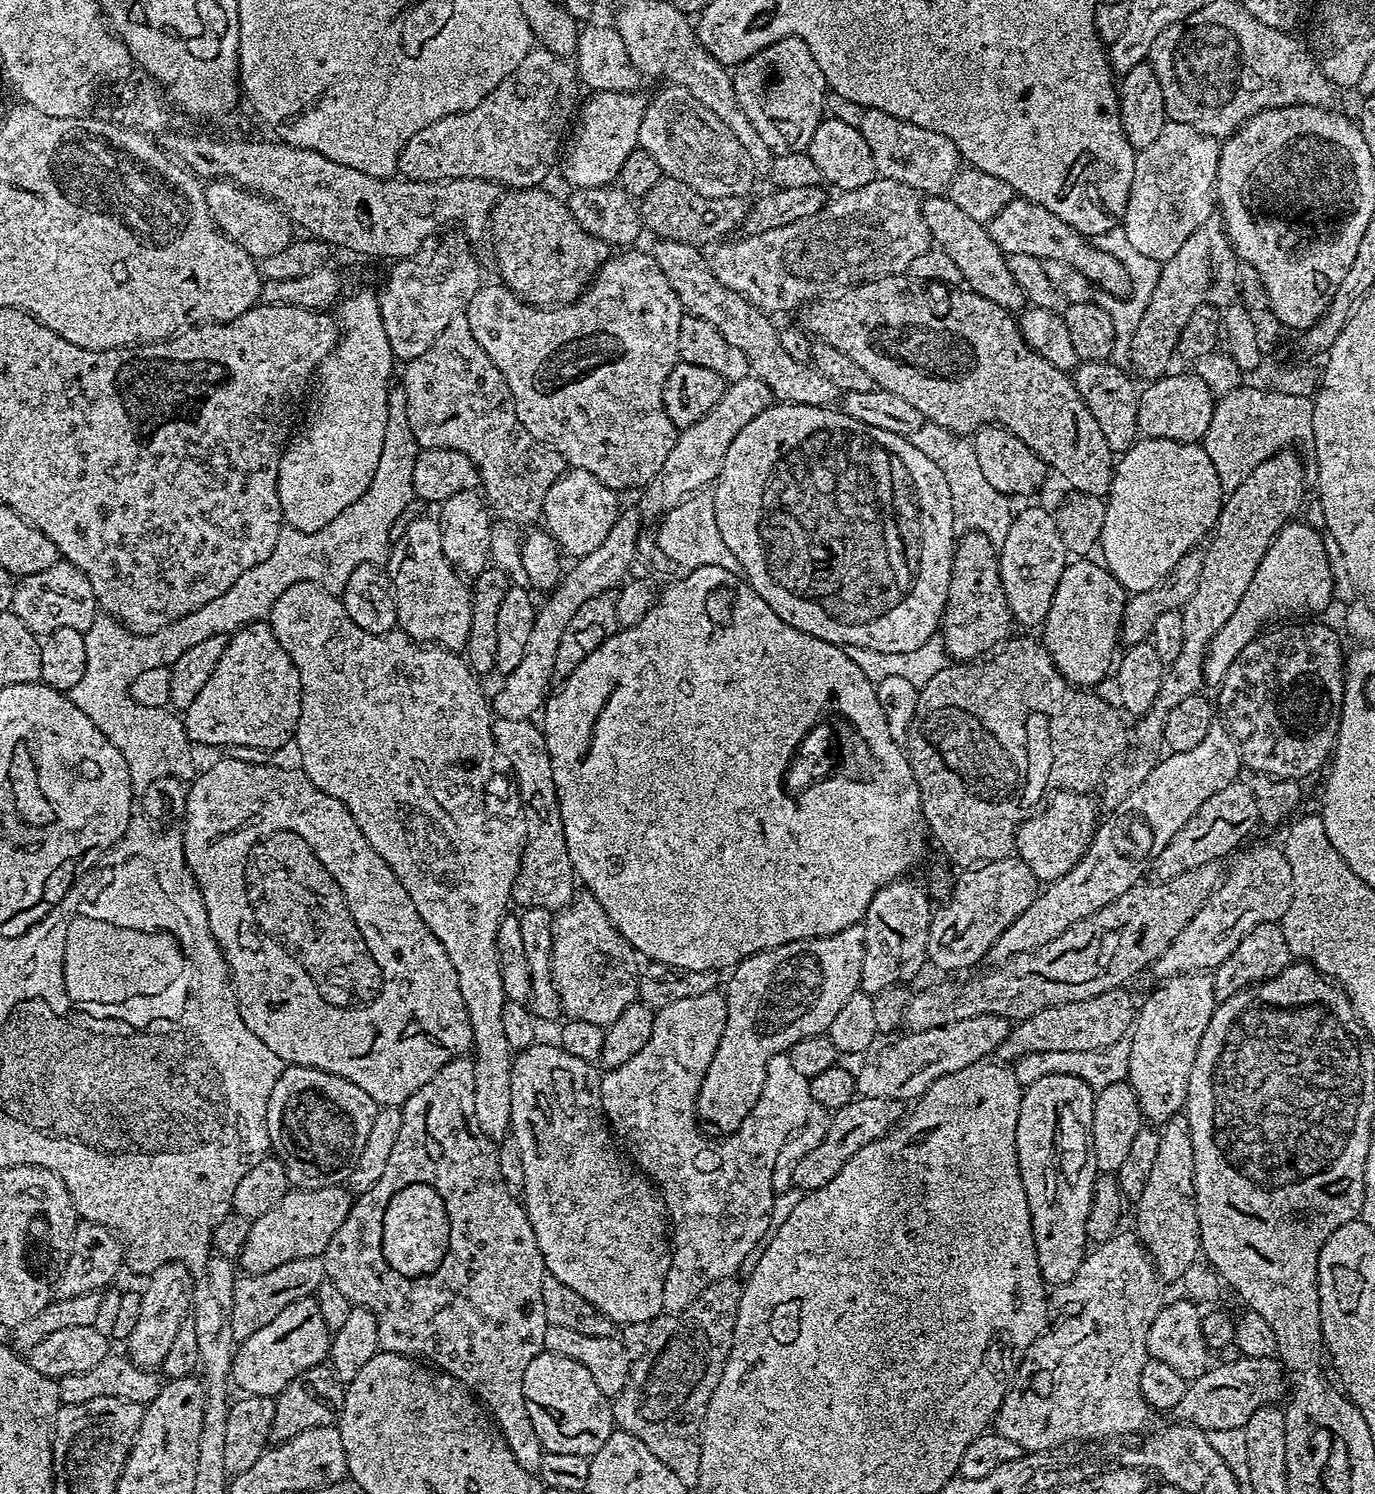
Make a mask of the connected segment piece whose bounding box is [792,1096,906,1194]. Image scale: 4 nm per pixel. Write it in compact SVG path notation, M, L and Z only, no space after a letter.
M860 1096L851 1100L846 1106L842 1106L837 1112L832 1113L830 1130L826 1130L826 1138L810 1154L806 1154L794 1168L792 1187L804 1192L817 1192L822 1186L826 1186L842 1170L851 1156L858 1154L862 1146L870 1146L878 1138L882 1138L892 1128L900 1123L905 1115L906 1108L901 1101L890 1098L866 1098Z

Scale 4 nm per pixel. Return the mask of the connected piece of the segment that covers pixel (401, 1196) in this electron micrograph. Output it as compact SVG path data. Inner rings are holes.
M463 1055L451 1060L446 1066L442 1066L442 1070L438 1070L438 1074L434 1074L434 1078L430 1078L430 1082L426 1082L426 1086L419 1088L402 1105L402 1130L398 1130L398 1142L394 1142L394 1151L391 1152L390 1162L386 1165L386 1174L382 1174L382 1178L378 1178L378 1182L374 1182L370 1190L355 1197L350 1214L346 1214L346 1222L342 1222L342 1226L338 1226L338 1234L330 1238L330 1246L326 1246L322 1259L327 1283L338 1286L338 1290L346 1294L353 1306L369 1308L374 1314L378 1322L380 1351L413 1357L458 1378L458 1382L468 1388L492 1417L503 1434L504 1441L518 1458L518 1466L536 1474L539 1473L545 1451L542 1442L538 1442L538 1434L534 1434L530 1414L526 1414L522 1374L526 1374L526 1366L530 1366L530 1362L534 1362L534 1358L538 1358L538 1354L544 1351L544 1339L549 1325L546 1306L542 1302L542 1282L546 1269L542 1250L538 1250L538 1238L534 1238L534 1226L530 1226L528 1221L528 1213L502 1178L497 1151L497 1145L489 1140L488 1135L478 1126L478 1118L474 1114L474 1059Z

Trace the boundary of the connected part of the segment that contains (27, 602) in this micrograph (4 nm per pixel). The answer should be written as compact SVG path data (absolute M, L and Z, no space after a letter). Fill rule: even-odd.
M61 558L54 566L38 570L38 574L17 579L10 611L18 618L22 618L22 622L26 622L28 629L35 632L37 637L43 638L54 630L63 628L88 632L96 621L98 605L94 598L94 586L90 586L90 578L86 578L86 574L78 570L78 566Z

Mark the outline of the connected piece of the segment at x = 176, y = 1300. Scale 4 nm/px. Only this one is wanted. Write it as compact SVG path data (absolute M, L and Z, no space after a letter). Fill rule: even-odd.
M177 1262L162 1266L157 1272L151 1273L149 1280L152 1281L142 1288L142 1314L134 1325L134 1334L130 1334L126 1341L126 1355L140 1368L156 1370L170 1351L178 1330L182 1330L189 1319L194 1276L187 1266Z

